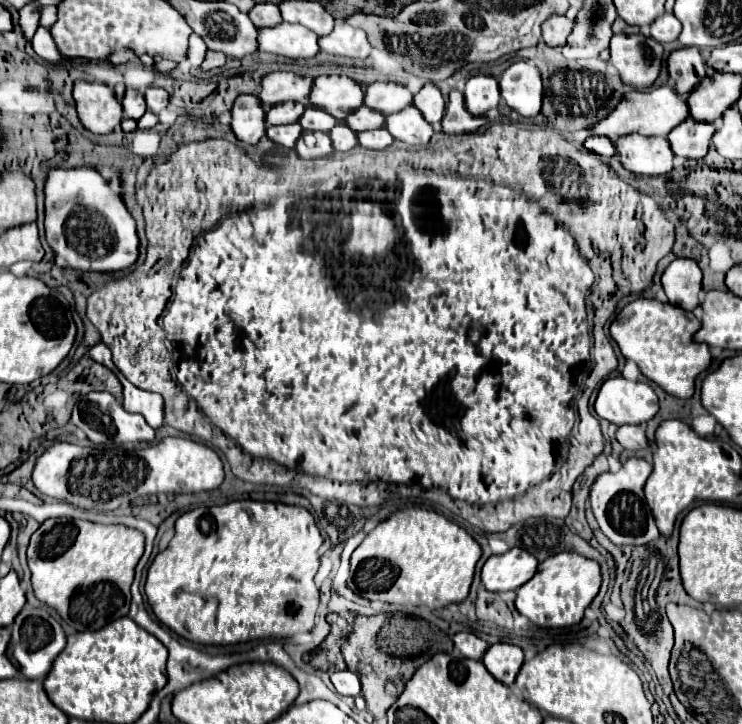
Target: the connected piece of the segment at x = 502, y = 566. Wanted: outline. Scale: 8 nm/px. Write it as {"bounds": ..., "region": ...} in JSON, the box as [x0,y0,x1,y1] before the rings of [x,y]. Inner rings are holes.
{"bounds":[482,547,538,593],"region":[[[514,547],[504,555],[492,555],[482,567],[482,585],[486,591],[502,593],[522,587],[536,573],[538,561],[528,551]]]}

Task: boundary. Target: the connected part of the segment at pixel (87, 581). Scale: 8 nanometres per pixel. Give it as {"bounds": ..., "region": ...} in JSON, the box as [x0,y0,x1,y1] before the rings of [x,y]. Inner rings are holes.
{"bounds":[28,519,144,631],"region":[[[48,519],[32,535],[28,545],[28,565],[32,571],[32,587],[36,597],[72,625],[76,631],[96,631],[108,623],[126,617],[130,607],[130,585],[134,581],[134,569],[144,553],[144,535],[126,525],[98,525],[82,519]]]}

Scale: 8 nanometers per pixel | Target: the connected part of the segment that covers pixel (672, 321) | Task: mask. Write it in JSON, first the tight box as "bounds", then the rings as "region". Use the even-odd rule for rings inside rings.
{"bounds":[610,299,712,399],"region":[[[636,299],[616,315],[610,325],[610,335],[618,343],[622,355],[640,367],[642,375],[672,397],[688,399],[694,393],[694,379],[706,371],[712,361],[708,345],[694,341],[698,329],[700,321],[690,311],[660,303],[658,299]]]}

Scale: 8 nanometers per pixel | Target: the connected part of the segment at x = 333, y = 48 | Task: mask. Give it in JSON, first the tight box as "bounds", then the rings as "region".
{"bounds":[318,21,370,59],"region":[[[336,21],[332,33],[320,37],[318,45],[322,51],[330,55],[342,55],[342,57],[352,57],[352,59],[366,59],[370,53],[370,43],[364,31],[344,21]]]}

